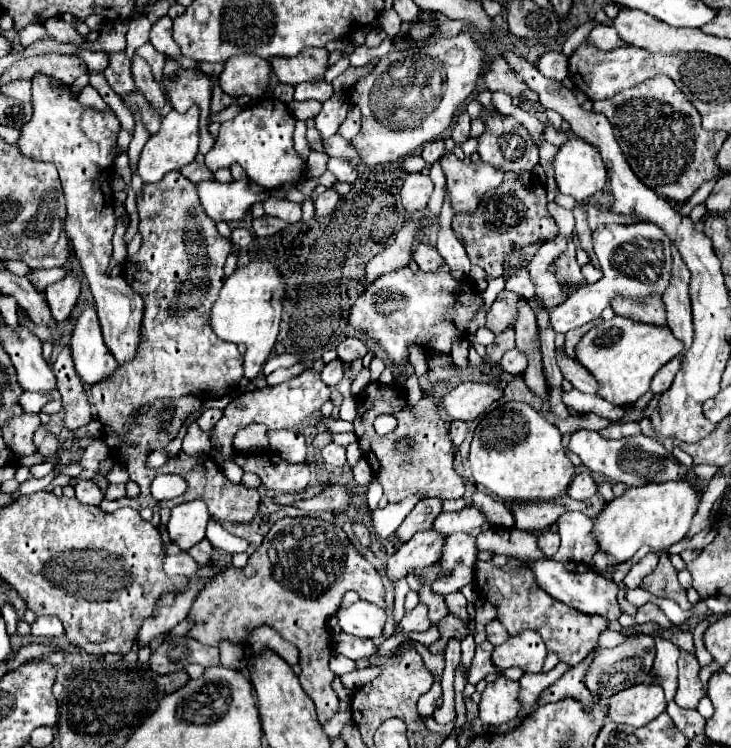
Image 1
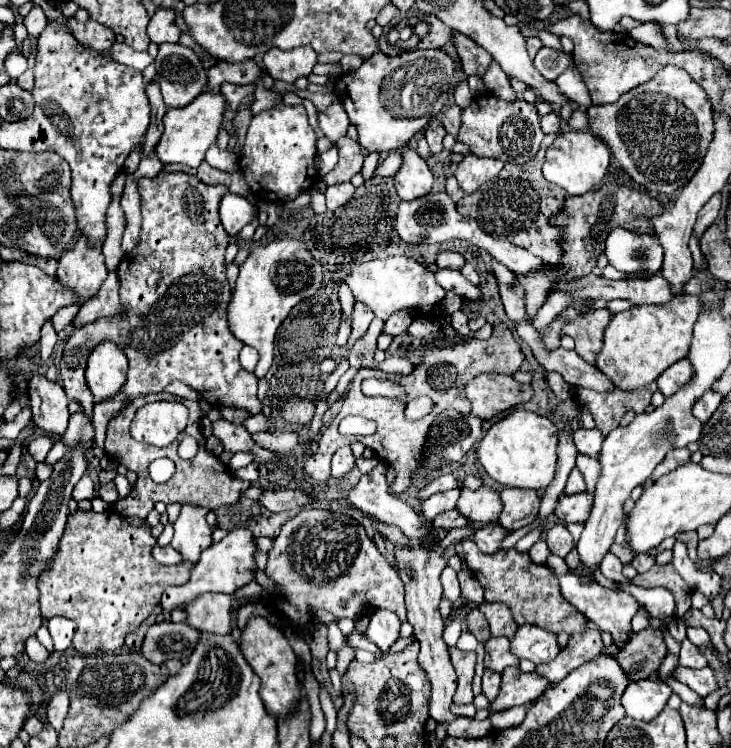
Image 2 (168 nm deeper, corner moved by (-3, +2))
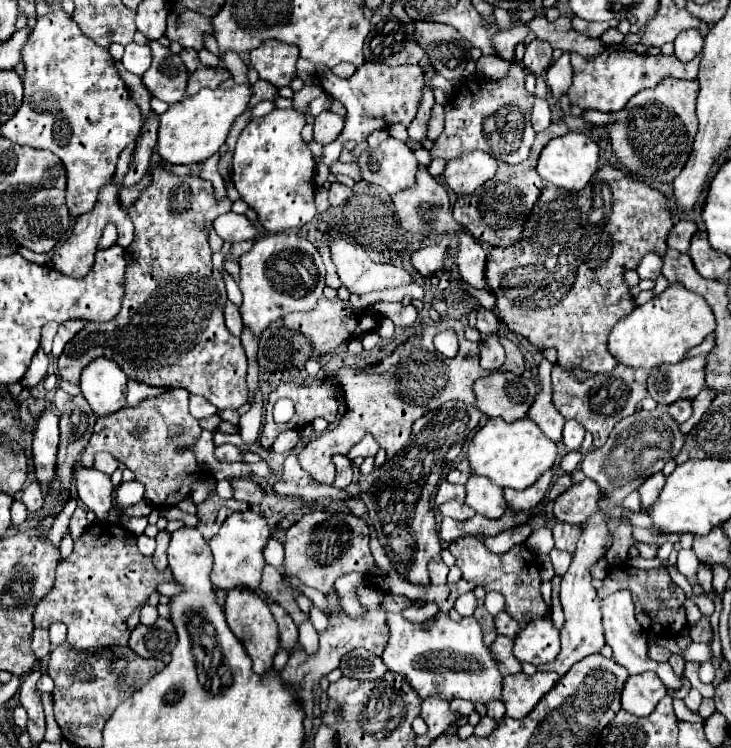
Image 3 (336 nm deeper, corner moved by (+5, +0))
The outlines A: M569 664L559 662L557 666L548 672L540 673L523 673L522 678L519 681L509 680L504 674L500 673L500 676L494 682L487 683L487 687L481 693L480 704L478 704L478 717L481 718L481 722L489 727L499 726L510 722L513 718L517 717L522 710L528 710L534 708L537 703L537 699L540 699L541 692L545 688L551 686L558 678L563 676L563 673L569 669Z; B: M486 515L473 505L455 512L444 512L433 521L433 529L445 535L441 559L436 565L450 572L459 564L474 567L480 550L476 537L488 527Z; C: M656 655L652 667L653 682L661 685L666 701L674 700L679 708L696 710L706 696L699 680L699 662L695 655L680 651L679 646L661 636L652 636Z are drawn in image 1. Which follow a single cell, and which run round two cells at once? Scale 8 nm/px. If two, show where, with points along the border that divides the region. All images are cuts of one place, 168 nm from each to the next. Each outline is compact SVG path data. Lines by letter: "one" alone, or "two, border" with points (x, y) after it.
A: two, border (519, 681), (518, 698), (523, 709)
B: two, border (476, 536), (461, 531), (454, 532), (446, 537)
C: two, border (680, 651), (677, 660), (677, 688), (673, 696), (674, 699)

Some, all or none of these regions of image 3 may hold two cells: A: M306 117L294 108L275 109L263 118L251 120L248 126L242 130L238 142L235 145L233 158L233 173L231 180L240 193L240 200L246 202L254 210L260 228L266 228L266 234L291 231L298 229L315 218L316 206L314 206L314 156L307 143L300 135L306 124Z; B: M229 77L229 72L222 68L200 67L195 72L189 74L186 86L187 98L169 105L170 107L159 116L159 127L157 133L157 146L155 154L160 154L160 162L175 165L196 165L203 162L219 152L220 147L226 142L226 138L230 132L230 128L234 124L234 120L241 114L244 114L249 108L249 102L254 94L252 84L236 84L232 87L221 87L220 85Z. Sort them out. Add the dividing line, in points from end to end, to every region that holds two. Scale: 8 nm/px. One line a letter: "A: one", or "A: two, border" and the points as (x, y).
A: one
B: two, border (220, 87), (218, 86), (214, 89), (204, 87), (195, 94), (187, 96)

